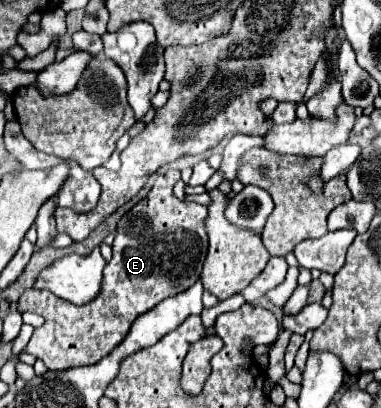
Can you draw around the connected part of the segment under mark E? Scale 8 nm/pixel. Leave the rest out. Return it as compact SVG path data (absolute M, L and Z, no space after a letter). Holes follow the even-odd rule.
M167 170L155 180L149 194L121 216L113 242L113 258L105 268L103 290L97 300L75 306L61 302L49 290L27 288L23 292L19 312L35 312L45 318L45 324L35 328L23 354L33 354L43 360L49 370L95 364L95 360L101 360L121 344L137 316L197 282L209 244L205 230L207 206L177 200L173 186L179 178L179 170ZM61 308L65 308L65 316L61 316Z

